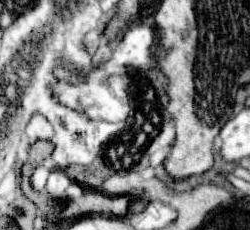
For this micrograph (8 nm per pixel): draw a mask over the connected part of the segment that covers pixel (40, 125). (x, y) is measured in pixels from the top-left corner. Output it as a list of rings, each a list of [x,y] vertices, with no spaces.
[[[42,115],[32,117],[30,127],[26,127],[26,139],[28,139],[28,143],[40,141],[40,139],[52,139],[52,127],[46,123],[46,119]]]

